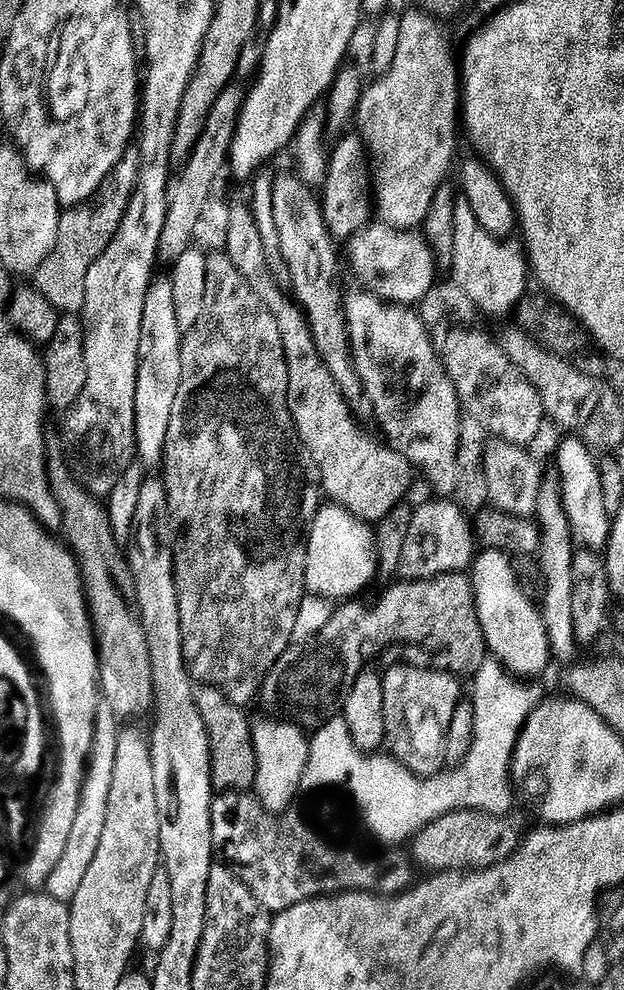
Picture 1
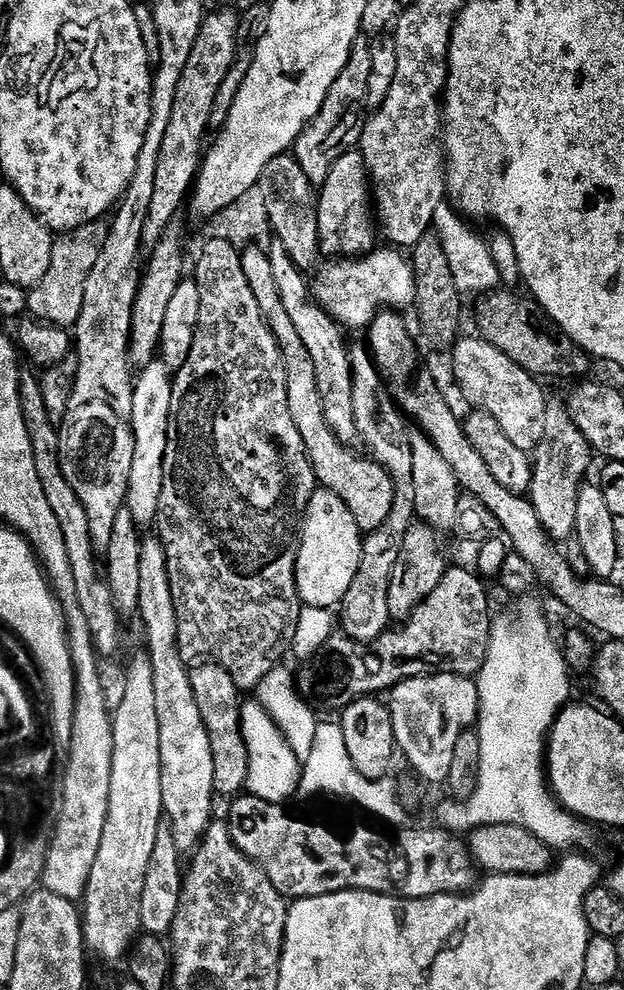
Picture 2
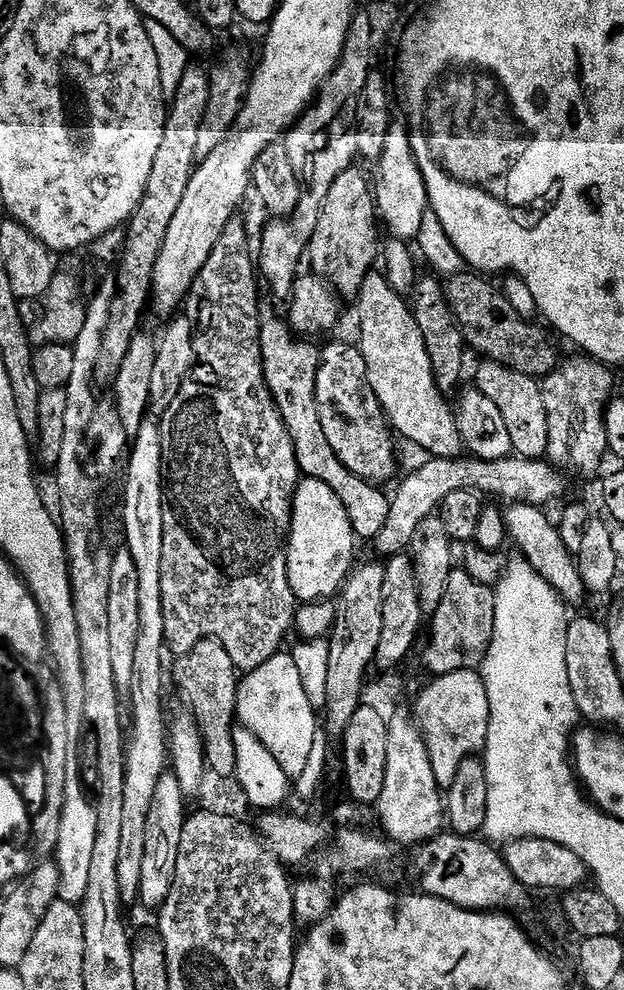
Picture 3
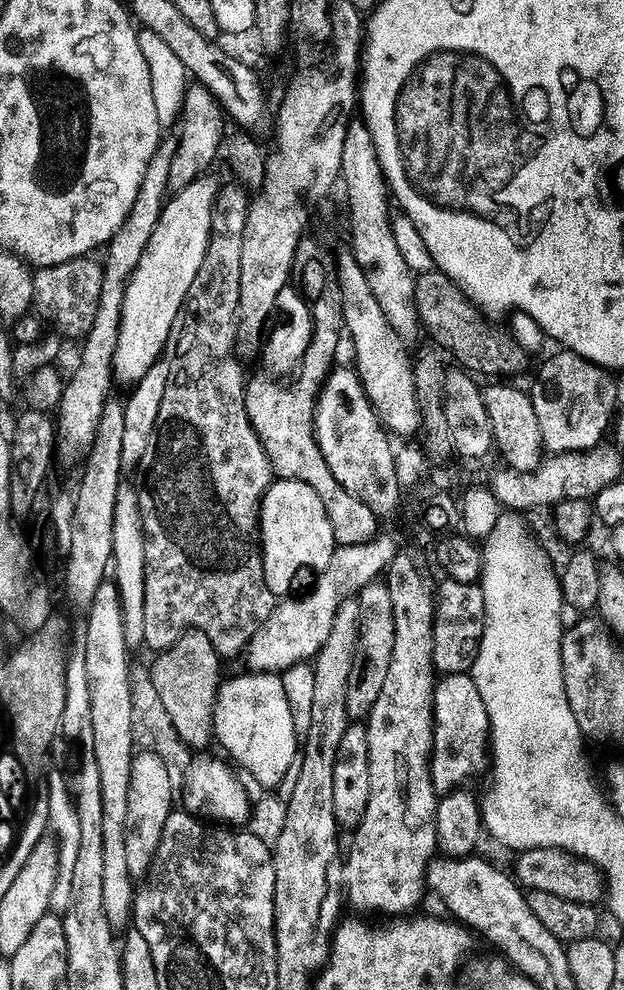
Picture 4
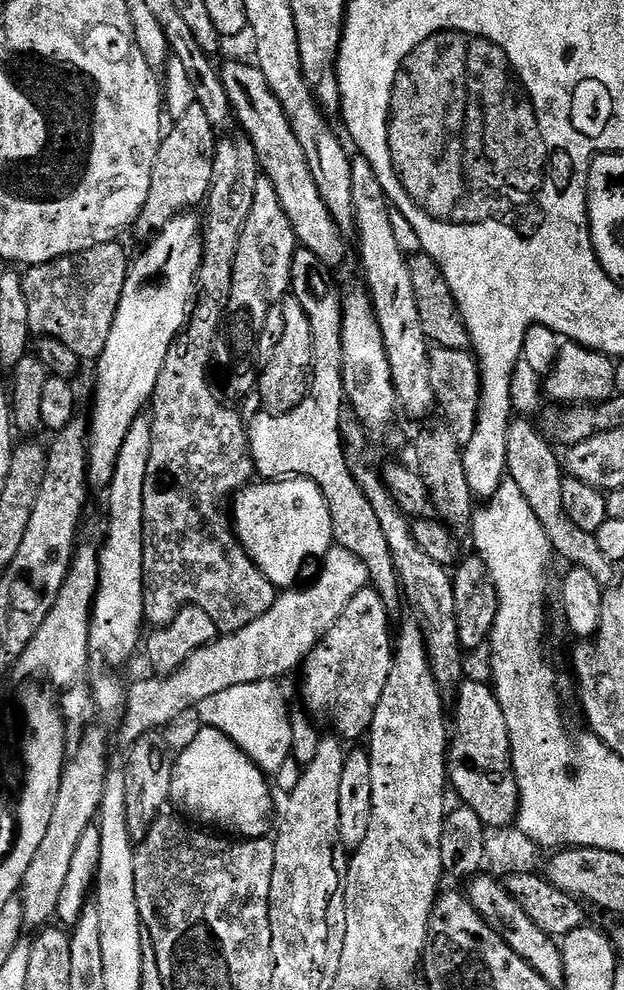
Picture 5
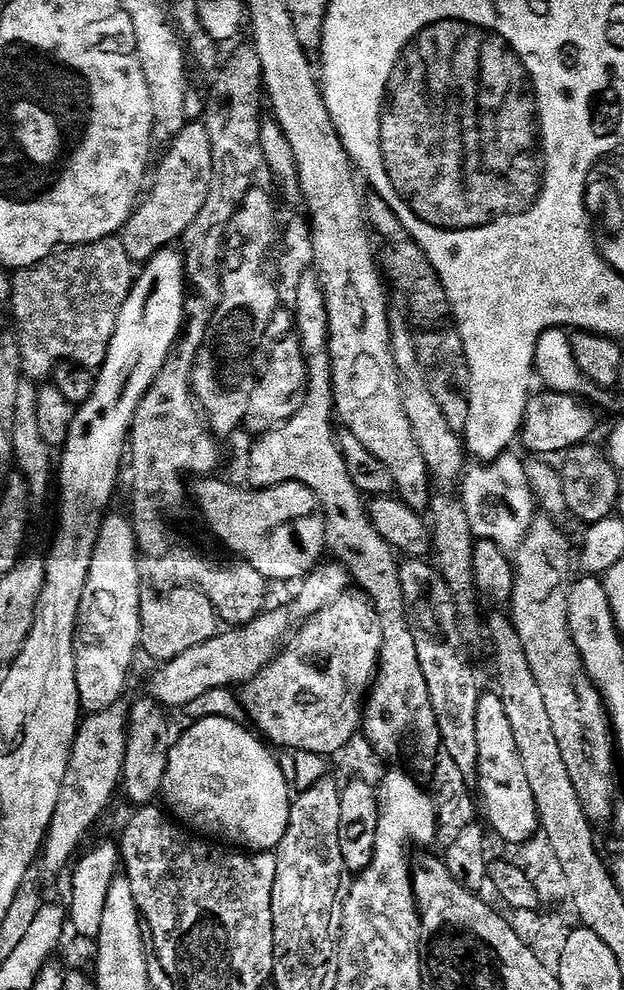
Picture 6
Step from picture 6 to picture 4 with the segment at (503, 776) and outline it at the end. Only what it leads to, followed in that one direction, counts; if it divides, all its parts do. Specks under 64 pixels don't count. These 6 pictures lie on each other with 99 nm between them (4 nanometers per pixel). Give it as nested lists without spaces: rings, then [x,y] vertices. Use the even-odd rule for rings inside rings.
[[[465,674],[462,676],[444,676],[443,679],[439,681],[436,685],[436,700],[438,701],[438,715],[435,716],[435,722],[442,722],[442,740],[438,740],[438,758],[432,758],[432,784],[435,791],[440,794],[449,794],[451,792],[457,791],[461,787],[460,784],[463,780],[468,780],[476,771],[480,768],[480,763],[485,763],[486,757],[490,752],[490,725],[488,722],[488,711],[486,706],[482,702],[482,694],[478,694],[478,686],[472,681],[471,675]]]

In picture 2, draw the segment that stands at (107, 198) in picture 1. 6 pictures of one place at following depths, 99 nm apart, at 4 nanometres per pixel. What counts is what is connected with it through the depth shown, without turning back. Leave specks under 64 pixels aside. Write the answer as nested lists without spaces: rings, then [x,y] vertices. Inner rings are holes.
[[[107,219],[95,220],[86,226],[78,226],[73,232],[63,233],[53,243],[50,254],[50,270],[46,270],[46,278],[38,282],[28,292],[28,312],[37,320],[44,320],[47,324],[57,324],[59,328],[75,326],[82,314],[82,302],[86,302],[86,278],[90,278],[90,270],[98,263],[98,254],[102,254],[102,246],[108,237]]]

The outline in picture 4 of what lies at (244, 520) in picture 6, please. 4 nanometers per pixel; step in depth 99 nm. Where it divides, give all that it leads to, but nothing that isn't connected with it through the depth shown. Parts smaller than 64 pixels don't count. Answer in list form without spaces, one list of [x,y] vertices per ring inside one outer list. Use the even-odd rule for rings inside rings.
[[[277,479],[275,483],[260,501],[258,540],[262,545],[264,573],[270,590],[278,598],[288,598],[293,595],[292,583],[298,580],[294,574],[298,562],[326,560],[330,558],[330,546],[338,545],[330,542],[330,538],[334,538],[334,526],[326,520],[328,511],[314,486],[306,486],[301,480]]]

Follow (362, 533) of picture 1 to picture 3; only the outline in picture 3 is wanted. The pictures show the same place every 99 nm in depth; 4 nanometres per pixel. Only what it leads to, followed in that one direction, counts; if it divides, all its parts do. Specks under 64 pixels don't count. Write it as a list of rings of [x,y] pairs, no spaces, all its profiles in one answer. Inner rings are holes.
[[[301,479],[296,486],[290,504],[292,512],[292,529],[286,532],[286,548],[288,544],[288,584],[294,595],[304,604],[315,604],[327,601],[337,595],[342,581],[346,580],[353,569],[352,547],[358,544],[348,518],[348,511],[341,499],[336,496],[330,486],[322,480]]]

